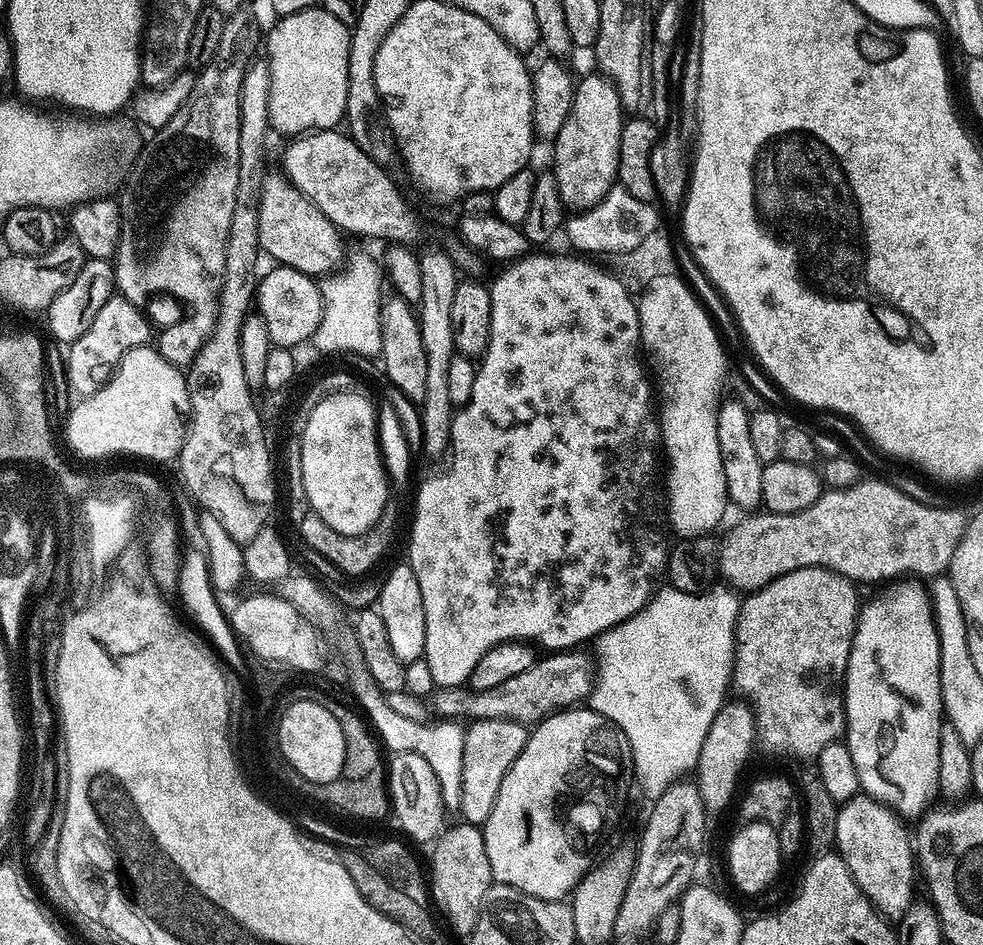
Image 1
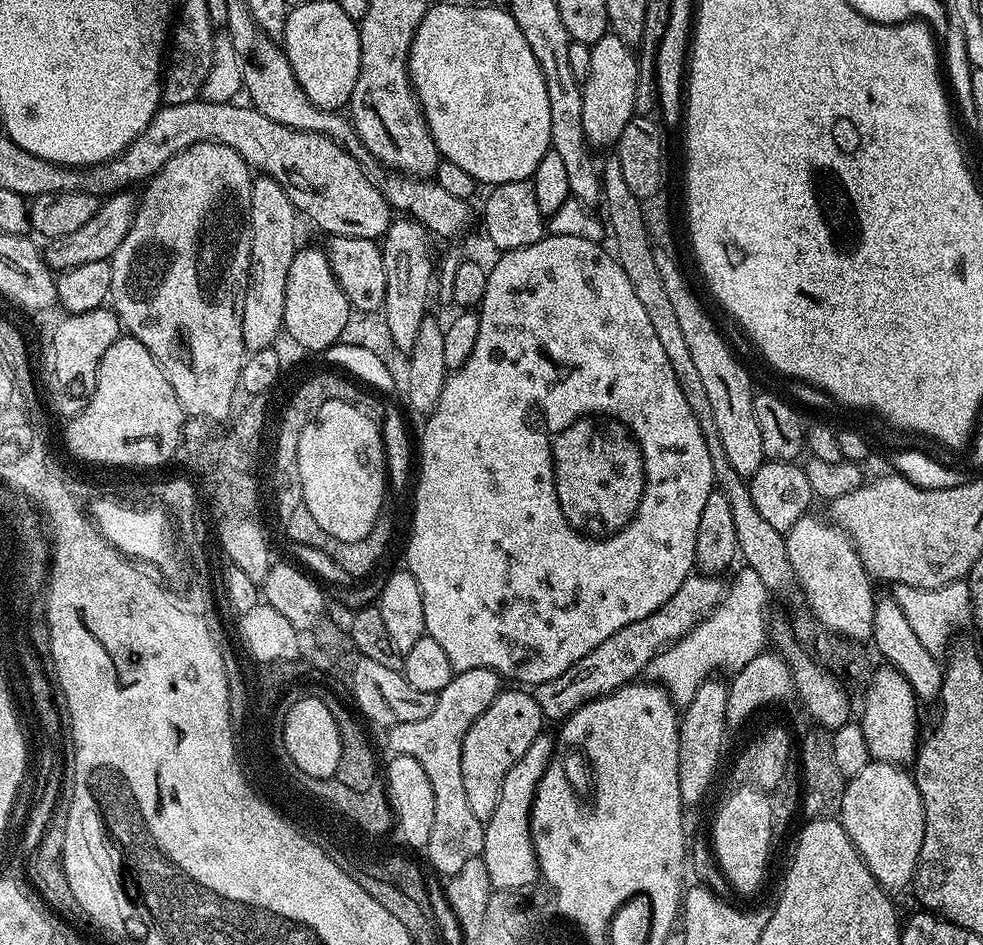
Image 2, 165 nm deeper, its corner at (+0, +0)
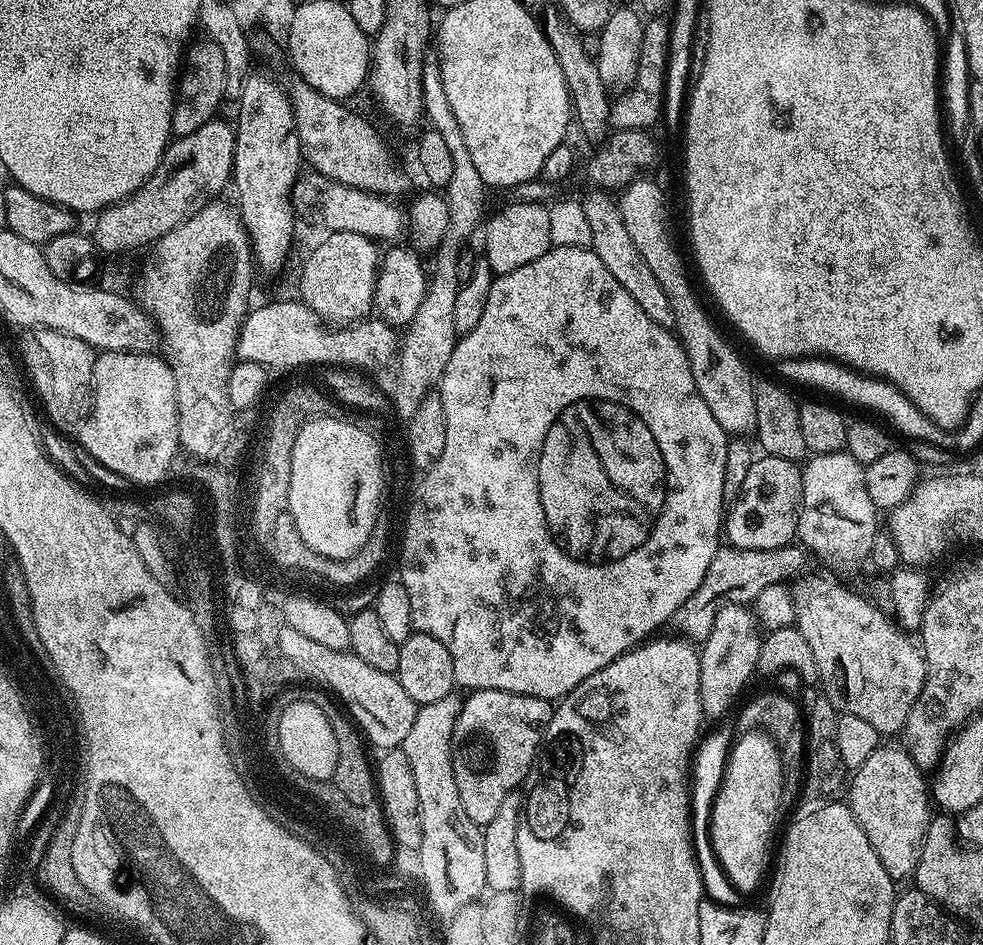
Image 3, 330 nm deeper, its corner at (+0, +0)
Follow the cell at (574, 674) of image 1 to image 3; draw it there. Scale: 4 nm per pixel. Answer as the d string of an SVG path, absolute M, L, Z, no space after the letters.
M721 546L710 562L710 570L706 570L706 578L702 578L702 586L698 586L698 590L694 590L694 594L690 594L690 598L686 598L682 606L678 606L670 621L671 627L676 627L680 631L677 633L689 642L703 642L710 630L714 630L714 618L718 618L726 605L751 605L758 594L766 590L766 586L791 581L805 571L804 556L806 557L805 549L800 546L775 548L772 552Z

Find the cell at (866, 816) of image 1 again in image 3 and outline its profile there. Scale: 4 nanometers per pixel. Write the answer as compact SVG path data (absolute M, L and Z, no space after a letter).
M881 746L862 762L862 766L851 773L850 783L847 787L846 803L848 809L854 814L858 826L870 838L870 846L874 846L874 854L878 854L878 862L886 866L886 874L893 878L900 876L911 877L916 871L916 864L922 854L924 839L930 835L928 828L928 804L930 808L930 788L924 784L925 773L913 762L910 754L903 747L887 748Z

